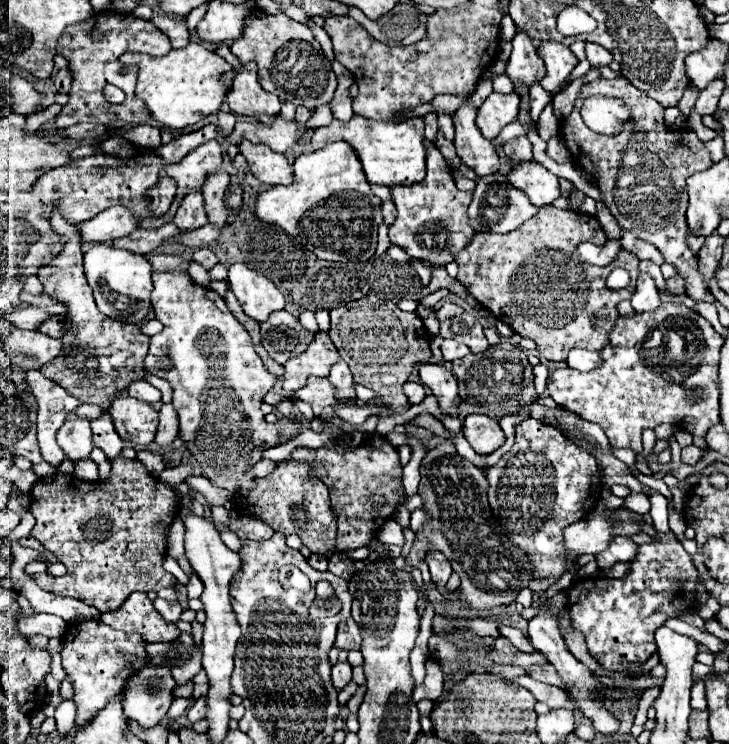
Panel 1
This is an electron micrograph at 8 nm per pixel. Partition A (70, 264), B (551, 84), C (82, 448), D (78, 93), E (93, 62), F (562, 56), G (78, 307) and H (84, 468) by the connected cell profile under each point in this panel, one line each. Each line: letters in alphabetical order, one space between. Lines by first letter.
A G
B F
C
D E
H

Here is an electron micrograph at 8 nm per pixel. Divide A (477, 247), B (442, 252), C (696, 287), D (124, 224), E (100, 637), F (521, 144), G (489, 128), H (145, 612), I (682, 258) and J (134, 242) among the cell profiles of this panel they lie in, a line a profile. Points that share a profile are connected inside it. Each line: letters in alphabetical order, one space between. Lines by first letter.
A
B
C I
D
E
F
G
H
J

